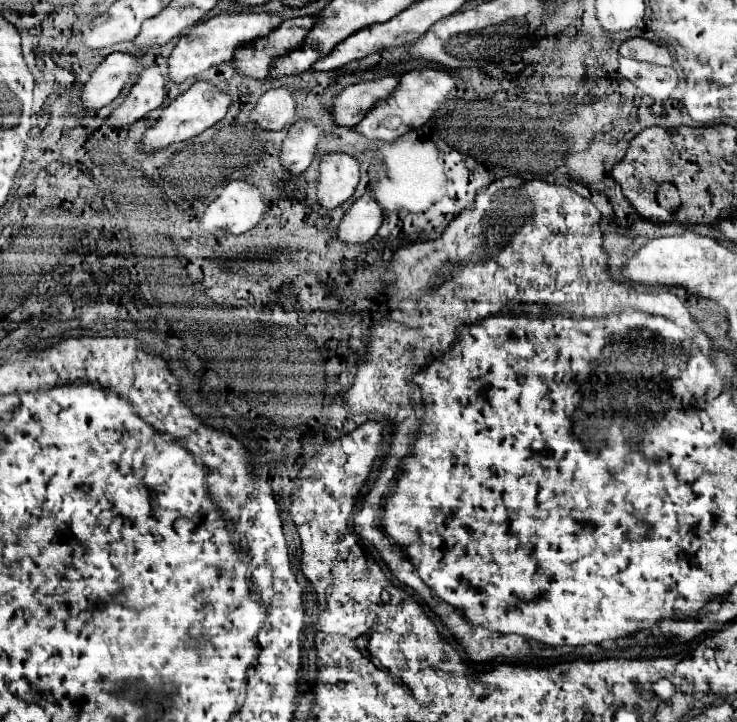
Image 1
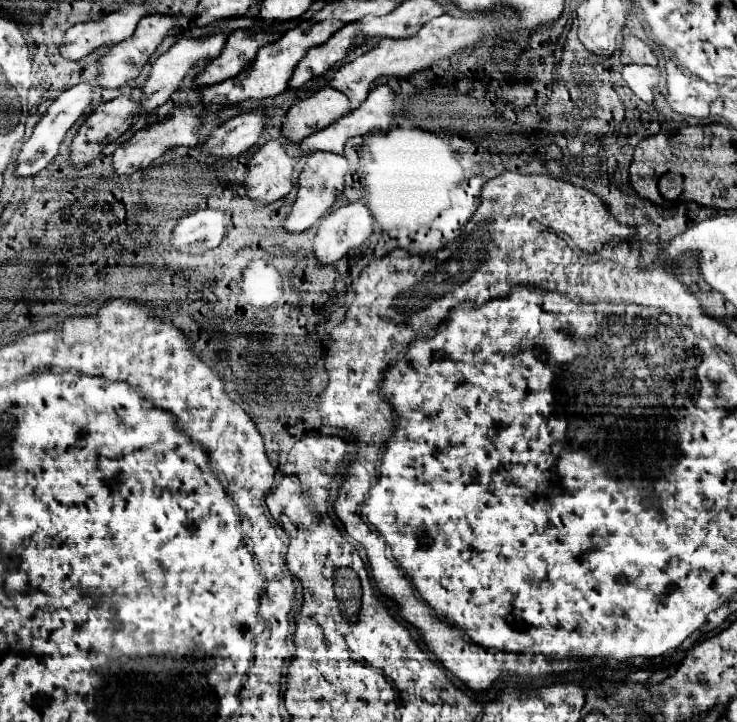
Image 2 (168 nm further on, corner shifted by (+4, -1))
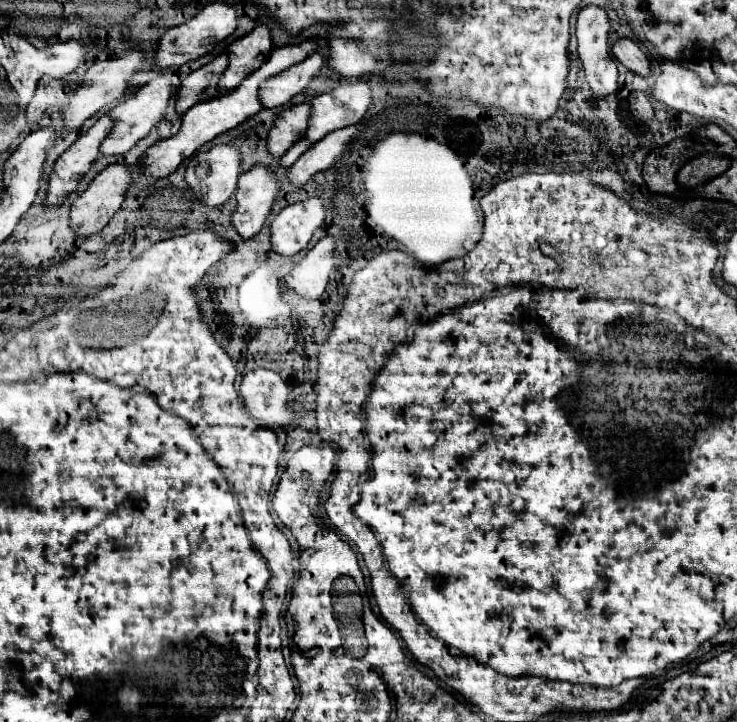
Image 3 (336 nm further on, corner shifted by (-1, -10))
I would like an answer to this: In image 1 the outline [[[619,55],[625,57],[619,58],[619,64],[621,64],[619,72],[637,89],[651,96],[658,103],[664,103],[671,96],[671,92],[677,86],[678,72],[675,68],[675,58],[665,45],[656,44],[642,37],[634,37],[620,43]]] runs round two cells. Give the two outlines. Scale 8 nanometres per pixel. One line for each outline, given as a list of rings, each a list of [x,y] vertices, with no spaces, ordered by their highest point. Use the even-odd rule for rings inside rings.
[[[642,37],[630,38],[620,43],[619,55],[630,60],[645,62],[662,67],[675,66],[675,58],[670,54],[665,45]]]
[[[619,58],[619,72],[633,83],[635,87],[655,102],[664,103],[677,86],[677,71],[675,66],[662,67],[645,62]]]

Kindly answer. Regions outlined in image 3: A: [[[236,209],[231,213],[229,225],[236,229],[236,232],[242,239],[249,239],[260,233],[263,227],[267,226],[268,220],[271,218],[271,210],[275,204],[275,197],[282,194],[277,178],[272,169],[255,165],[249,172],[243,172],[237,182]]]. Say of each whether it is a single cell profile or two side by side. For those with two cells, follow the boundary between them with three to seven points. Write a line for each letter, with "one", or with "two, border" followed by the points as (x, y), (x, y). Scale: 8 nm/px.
A: one

